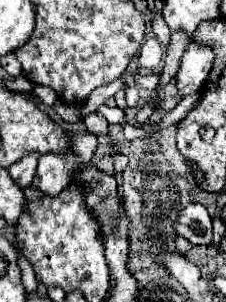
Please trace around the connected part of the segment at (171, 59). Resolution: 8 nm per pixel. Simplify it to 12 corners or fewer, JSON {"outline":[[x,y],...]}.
{"outline":[[171,32],[161,86],[171,82],[179,70],[187,34]]}

